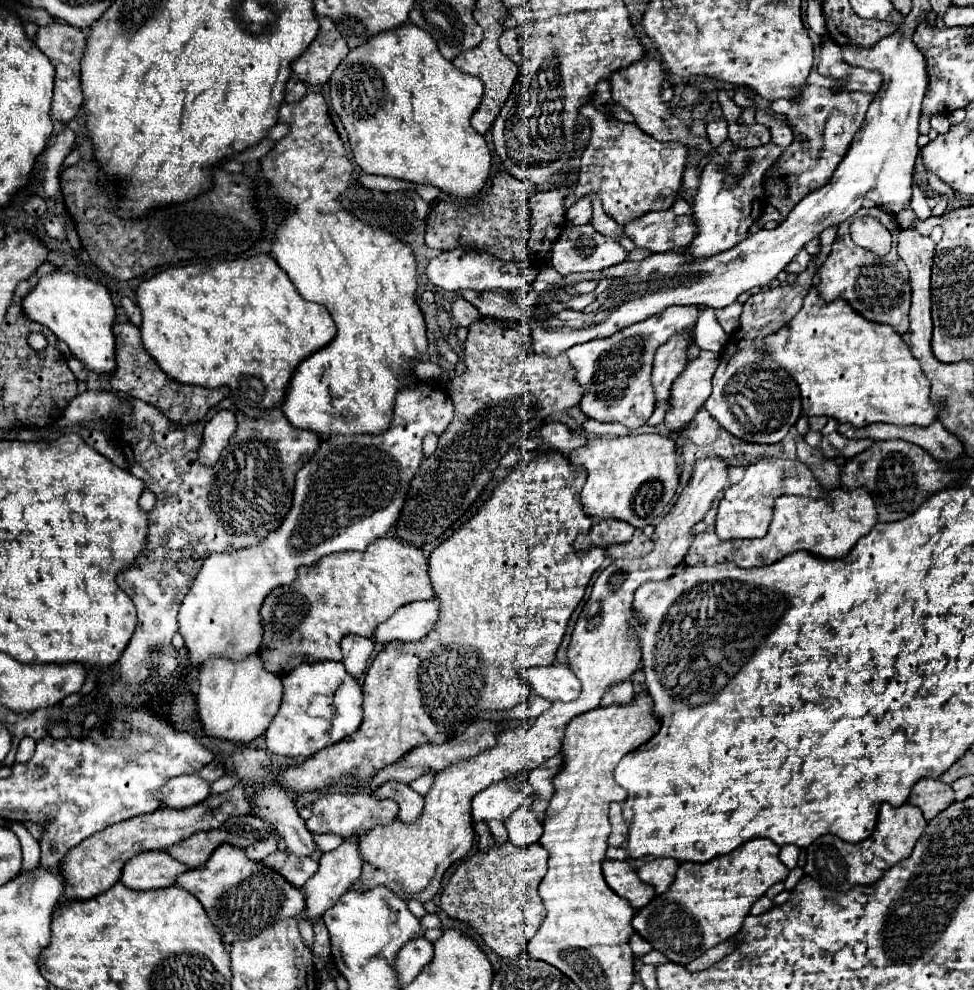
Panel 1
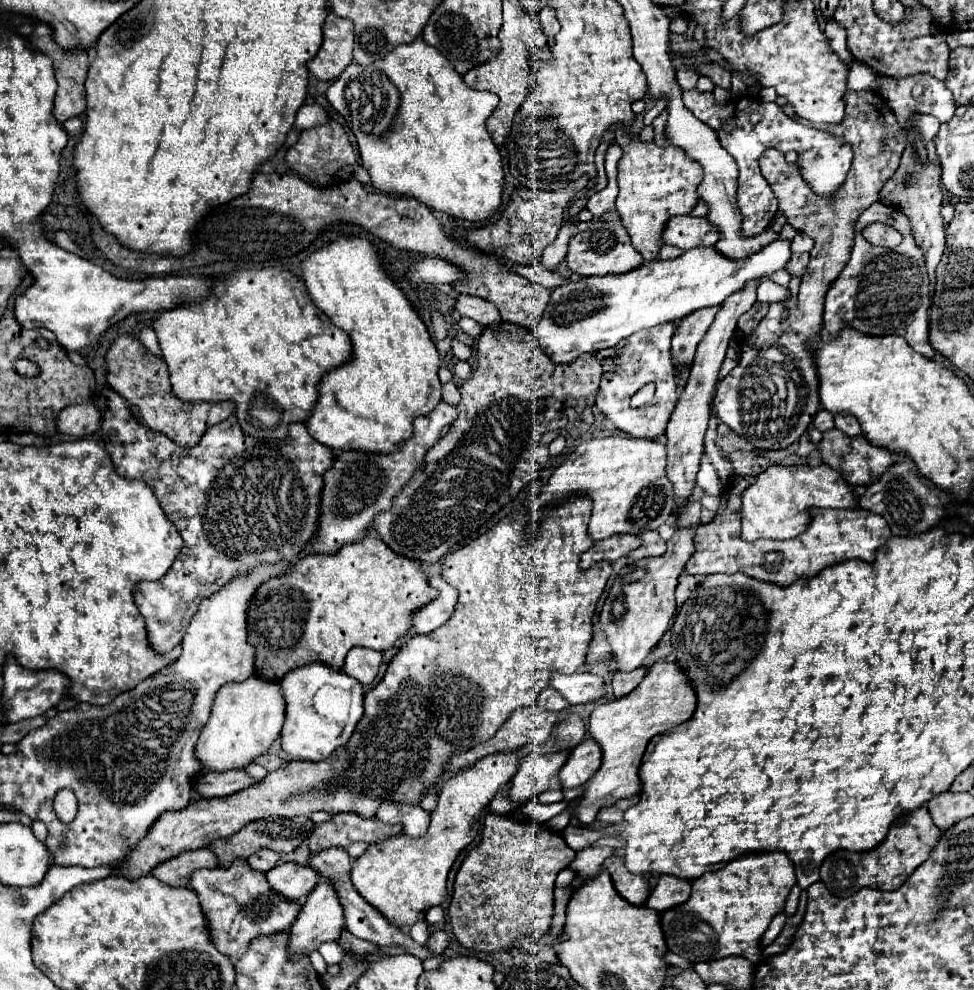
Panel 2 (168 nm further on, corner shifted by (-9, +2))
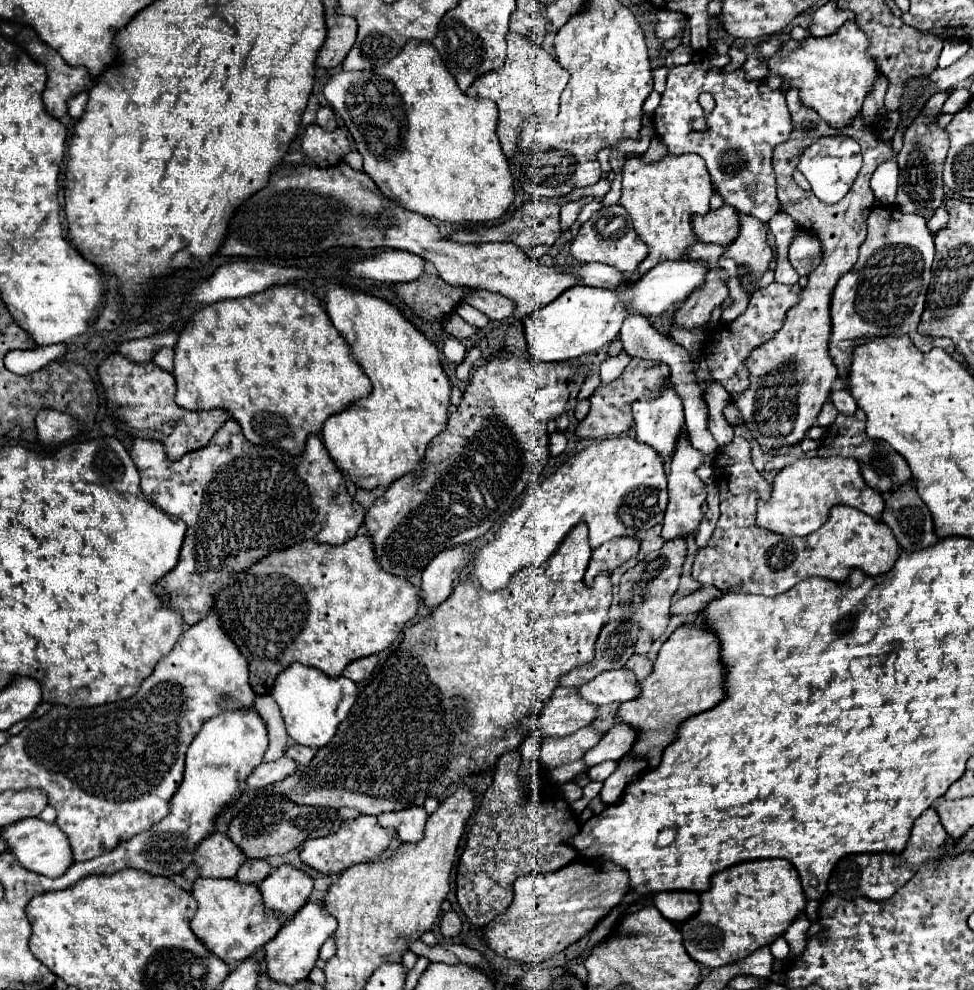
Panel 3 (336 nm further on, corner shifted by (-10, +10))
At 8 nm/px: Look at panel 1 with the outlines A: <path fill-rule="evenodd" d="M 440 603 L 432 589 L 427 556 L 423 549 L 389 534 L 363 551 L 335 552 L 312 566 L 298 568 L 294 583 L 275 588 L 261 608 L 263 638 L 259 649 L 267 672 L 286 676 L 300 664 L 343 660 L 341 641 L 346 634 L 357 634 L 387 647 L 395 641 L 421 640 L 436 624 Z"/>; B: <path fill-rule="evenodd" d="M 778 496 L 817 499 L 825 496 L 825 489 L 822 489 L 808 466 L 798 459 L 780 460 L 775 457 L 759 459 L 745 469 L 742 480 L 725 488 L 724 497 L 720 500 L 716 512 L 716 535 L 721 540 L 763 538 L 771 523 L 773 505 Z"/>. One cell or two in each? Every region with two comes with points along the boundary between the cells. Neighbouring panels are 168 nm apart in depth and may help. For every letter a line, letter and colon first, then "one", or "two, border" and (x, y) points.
A: two, border (436, 599), (410, 601), (398, 607), (374, 630), (373, 636)
B: one

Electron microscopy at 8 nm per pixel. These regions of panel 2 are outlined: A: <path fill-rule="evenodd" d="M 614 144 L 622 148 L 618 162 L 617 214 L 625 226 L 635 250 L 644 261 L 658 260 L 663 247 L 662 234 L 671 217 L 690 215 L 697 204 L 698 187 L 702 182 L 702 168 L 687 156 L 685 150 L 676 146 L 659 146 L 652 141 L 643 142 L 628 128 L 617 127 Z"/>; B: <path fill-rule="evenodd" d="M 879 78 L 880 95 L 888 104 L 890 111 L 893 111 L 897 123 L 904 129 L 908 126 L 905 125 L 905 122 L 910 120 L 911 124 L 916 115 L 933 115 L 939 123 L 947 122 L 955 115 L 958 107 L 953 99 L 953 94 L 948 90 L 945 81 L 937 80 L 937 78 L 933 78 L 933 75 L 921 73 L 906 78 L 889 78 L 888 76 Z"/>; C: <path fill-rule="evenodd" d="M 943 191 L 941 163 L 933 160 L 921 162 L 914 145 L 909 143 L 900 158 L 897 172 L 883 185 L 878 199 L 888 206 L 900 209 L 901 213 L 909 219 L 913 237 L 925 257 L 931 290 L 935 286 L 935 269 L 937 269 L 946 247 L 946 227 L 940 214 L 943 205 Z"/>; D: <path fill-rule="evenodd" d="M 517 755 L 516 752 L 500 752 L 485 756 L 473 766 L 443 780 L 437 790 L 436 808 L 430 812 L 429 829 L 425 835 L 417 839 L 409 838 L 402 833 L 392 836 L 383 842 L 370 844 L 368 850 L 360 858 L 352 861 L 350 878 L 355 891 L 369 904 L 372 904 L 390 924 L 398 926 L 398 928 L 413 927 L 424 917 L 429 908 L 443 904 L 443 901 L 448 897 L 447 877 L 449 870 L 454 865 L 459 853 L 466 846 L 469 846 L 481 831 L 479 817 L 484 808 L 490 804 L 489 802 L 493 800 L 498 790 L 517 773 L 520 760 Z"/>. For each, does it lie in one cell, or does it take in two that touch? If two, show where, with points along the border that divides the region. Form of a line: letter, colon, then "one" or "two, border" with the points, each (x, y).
A: one
B: one
C: one
D: one

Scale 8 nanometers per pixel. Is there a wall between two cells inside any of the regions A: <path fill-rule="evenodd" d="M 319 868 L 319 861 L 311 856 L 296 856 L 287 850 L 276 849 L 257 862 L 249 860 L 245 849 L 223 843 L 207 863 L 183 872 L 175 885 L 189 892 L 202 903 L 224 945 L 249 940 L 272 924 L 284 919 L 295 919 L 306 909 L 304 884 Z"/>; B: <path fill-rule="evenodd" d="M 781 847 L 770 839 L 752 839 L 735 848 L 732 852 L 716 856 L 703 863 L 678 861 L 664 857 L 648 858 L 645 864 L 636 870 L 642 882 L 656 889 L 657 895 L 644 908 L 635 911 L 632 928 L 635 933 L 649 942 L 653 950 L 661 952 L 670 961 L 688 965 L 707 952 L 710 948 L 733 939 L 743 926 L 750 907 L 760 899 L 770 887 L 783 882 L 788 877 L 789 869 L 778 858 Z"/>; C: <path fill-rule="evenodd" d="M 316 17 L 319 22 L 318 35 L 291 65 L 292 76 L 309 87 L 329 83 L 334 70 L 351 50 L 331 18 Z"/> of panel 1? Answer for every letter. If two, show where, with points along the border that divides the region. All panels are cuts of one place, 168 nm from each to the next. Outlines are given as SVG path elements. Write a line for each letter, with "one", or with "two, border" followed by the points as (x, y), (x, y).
A: two, border (262, 862), (273, 867), (290, 883), (302, 887)
B: two, border (679, 863), (667, 890), (657, 894)
C: one

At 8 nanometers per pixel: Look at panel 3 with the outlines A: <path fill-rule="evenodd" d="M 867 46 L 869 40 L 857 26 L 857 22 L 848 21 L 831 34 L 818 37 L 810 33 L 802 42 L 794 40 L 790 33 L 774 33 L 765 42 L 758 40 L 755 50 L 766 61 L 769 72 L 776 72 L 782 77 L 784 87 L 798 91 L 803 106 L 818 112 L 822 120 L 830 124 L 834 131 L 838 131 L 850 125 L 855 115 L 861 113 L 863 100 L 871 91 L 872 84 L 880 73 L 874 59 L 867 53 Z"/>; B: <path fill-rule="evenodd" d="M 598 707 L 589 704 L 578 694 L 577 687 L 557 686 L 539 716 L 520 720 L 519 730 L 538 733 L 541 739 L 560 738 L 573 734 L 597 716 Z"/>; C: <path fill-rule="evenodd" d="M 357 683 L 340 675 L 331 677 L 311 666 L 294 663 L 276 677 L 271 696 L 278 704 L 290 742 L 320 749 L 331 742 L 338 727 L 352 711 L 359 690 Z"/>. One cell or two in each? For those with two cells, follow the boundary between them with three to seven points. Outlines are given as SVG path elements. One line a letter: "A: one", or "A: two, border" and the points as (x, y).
A: one
B: one
C: one

